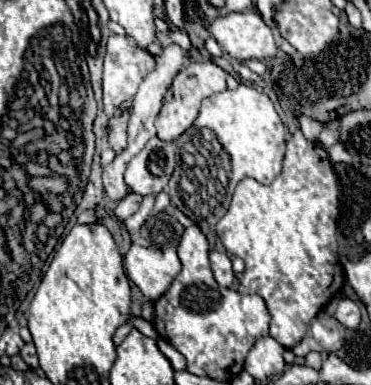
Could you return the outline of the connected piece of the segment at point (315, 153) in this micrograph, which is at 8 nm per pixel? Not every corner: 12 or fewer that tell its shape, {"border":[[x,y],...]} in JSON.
{"border":[[301,130],[215,232],[295,348],[345,284],[339,186]]}

